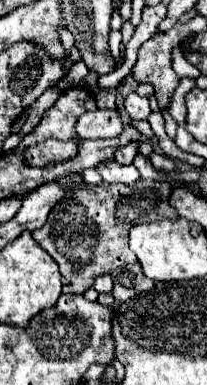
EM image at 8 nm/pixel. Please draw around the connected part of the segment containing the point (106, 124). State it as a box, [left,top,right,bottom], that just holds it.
[77,109,123,139]

